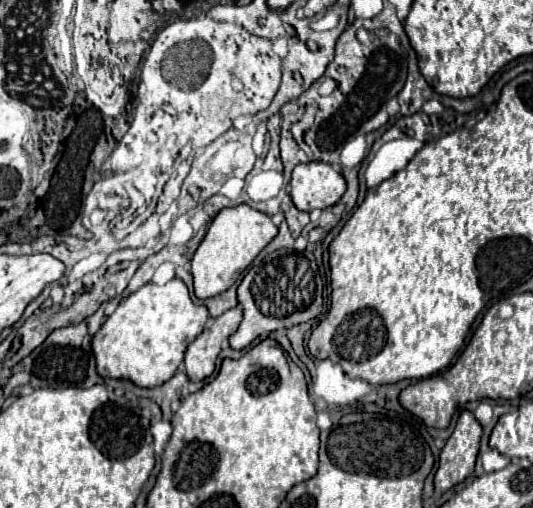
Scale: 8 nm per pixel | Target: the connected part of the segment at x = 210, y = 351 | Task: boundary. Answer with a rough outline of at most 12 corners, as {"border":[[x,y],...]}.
{"border":[[242,307],[216,317],[186,349],[186,375],[212,375],[220,343],[242,321]]}

